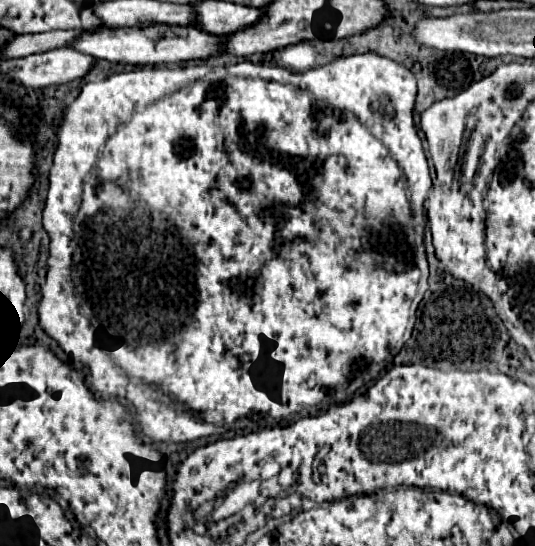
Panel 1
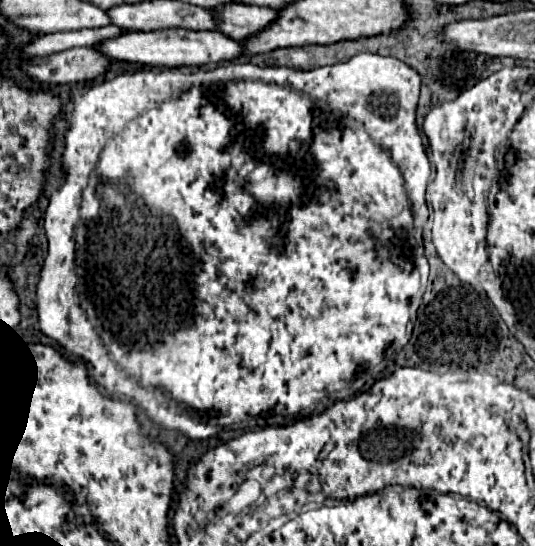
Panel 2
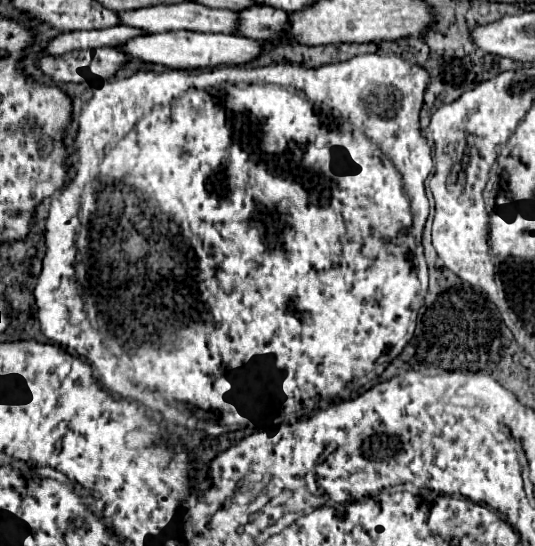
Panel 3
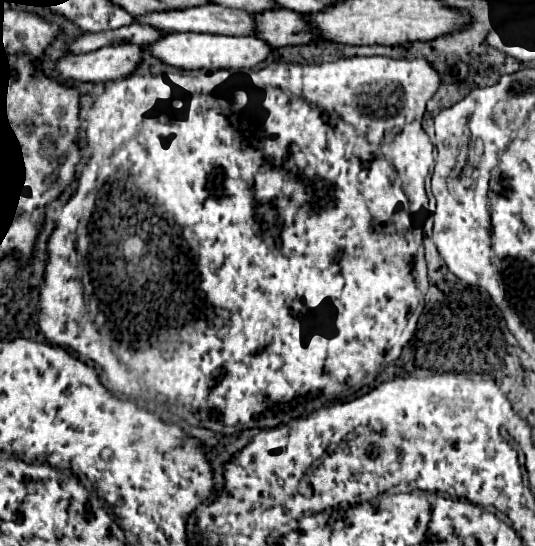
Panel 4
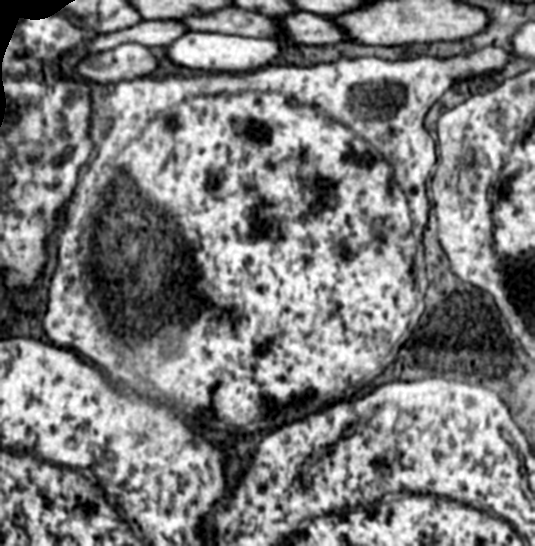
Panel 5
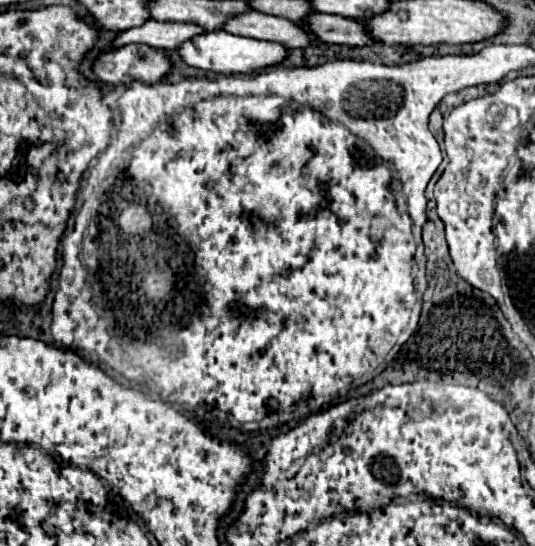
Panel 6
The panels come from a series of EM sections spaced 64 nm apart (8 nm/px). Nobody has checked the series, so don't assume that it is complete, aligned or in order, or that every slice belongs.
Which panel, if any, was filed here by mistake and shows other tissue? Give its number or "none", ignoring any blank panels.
none

